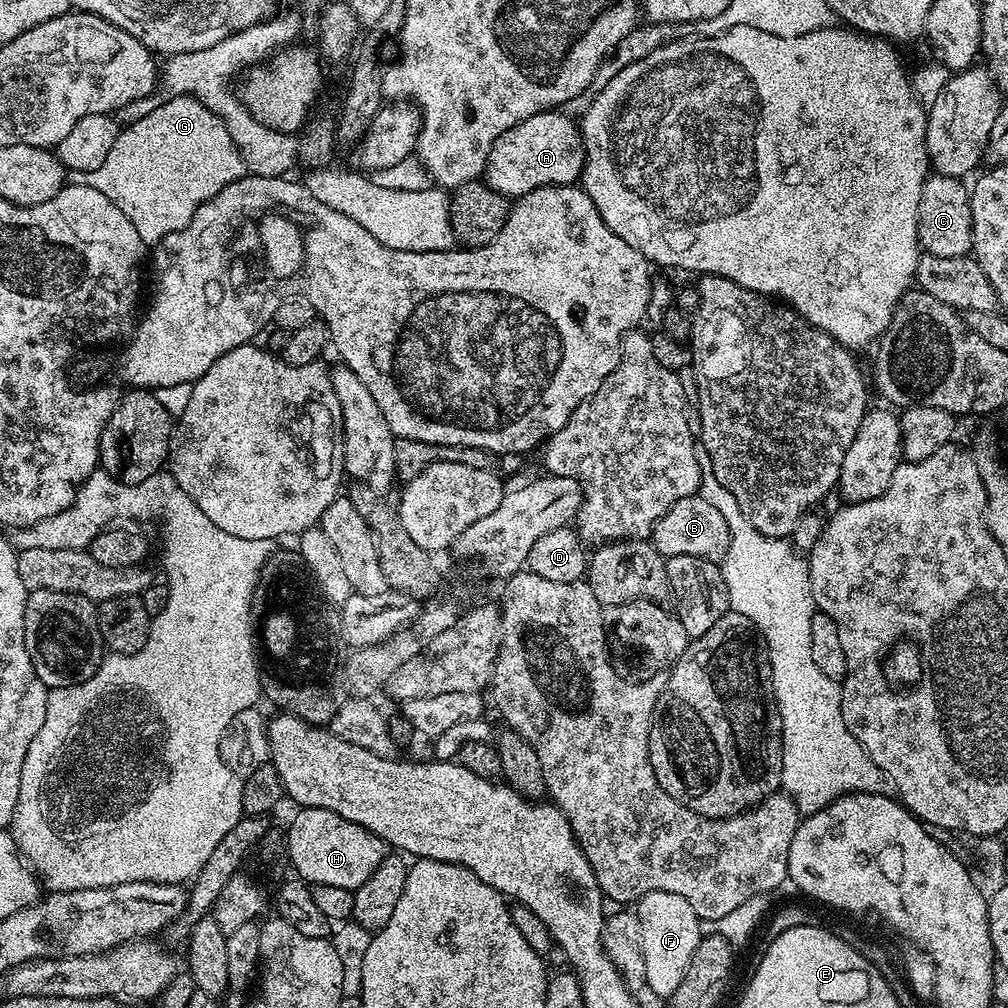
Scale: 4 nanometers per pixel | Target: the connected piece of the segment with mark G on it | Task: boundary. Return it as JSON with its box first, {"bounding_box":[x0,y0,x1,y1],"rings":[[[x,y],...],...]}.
{"bounding_box":[86,95,245,246],"rings":[[[187,95],[166,102],[133,125],[121,127],[110,154],[106,154],[102,166],[87,177],[86,183],[94,186],[94,190],[102,190],[102,194],[106,194],[106,198],[110,198],[110,202],[130,218],[145,246],[156,246],[170,234],[185,228],[190,218],[194,218],[198,206],[245,174],[242,154],[231,141],[226,126],[202,102]]]}

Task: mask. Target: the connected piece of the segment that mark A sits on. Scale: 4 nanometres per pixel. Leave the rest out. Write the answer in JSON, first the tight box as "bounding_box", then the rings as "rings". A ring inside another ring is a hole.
{"bounding_box":[483,112,584,198],"rings":[[[539,112],[503,132],[488,155],[483,175],[486,183],[509,198],[519,198],[530,194],[530,190],[549,188],[552,184],[575,185],[584,170],[584,143],[577,121],[562,113]]]}

